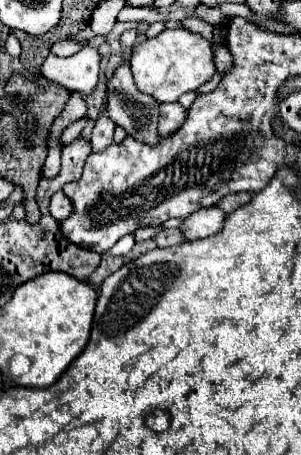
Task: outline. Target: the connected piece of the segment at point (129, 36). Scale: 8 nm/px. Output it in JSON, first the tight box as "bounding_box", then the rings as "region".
{"bounding_box":[120,29,138,55],"region":[[[132,29],[132,31],[124,31],[124,33],[120,35],[120,51],[122,51],[122,55],[132,51],[132,45],[136,43],[136,33],[138,33],[138,31]]]}

